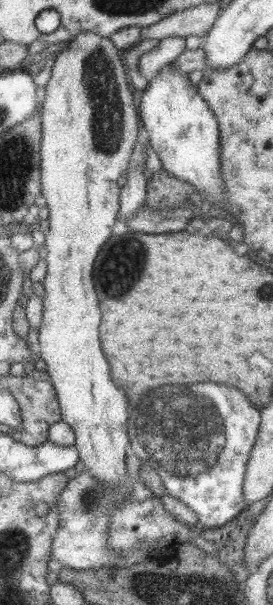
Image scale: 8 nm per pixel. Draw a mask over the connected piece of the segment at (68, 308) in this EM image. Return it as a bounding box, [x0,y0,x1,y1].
[35,31,141,485]

